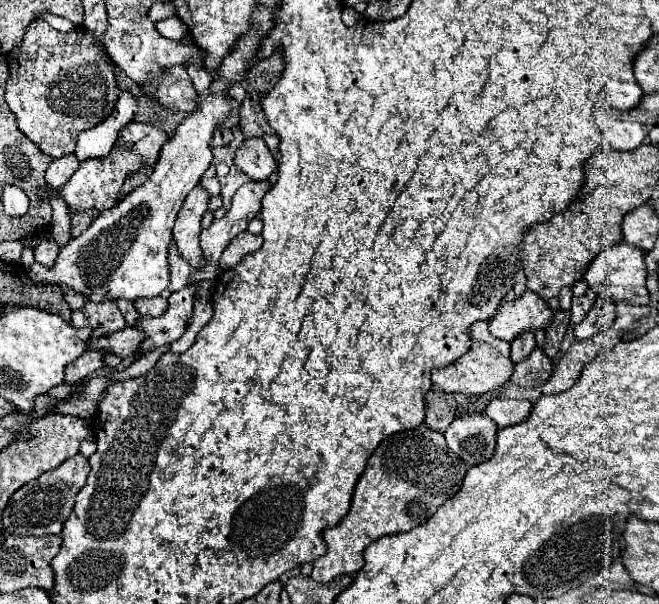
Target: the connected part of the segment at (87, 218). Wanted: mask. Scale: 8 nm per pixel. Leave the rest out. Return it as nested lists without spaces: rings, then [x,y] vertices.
[[[86,210],[86,212],[80,212],[80,214],[70,214],[70,222],[72,222],[72,236],[80,236],[82,232],[86,232],[86,228],[98,218],[98,210]]]

